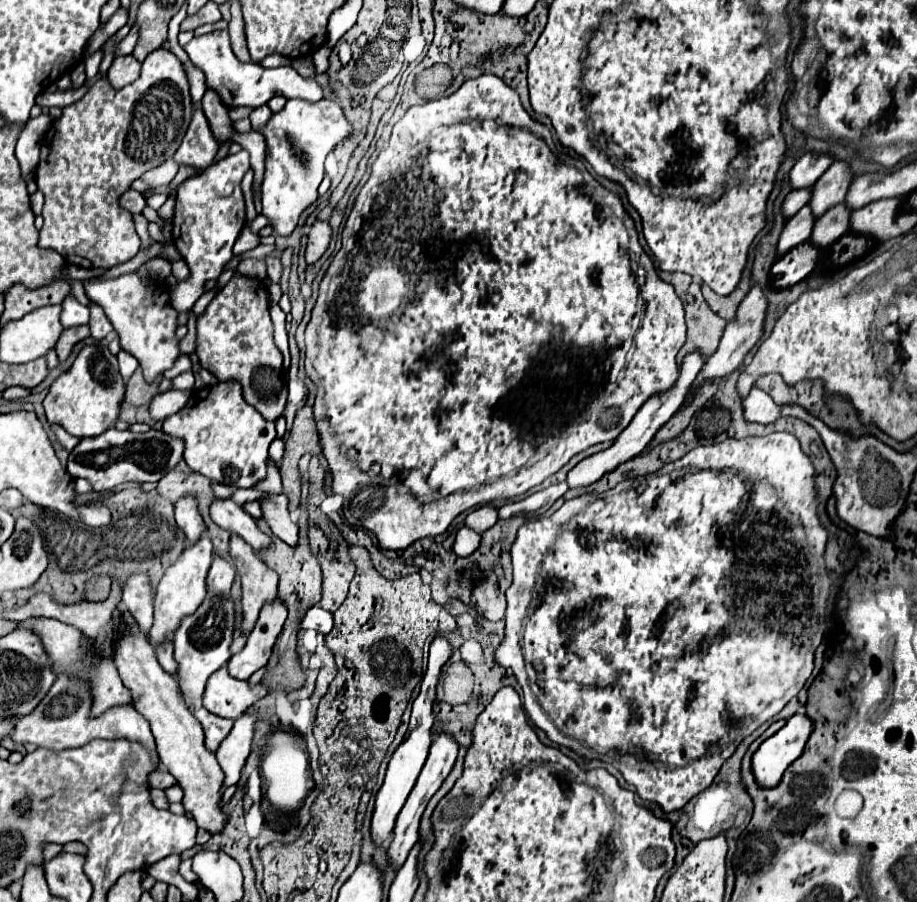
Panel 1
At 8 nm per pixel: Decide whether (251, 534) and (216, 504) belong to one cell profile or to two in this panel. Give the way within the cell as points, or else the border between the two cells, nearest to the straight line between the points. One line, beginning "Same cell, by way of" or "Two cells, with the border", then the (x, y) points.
Same cell, by way of (232, 520)

